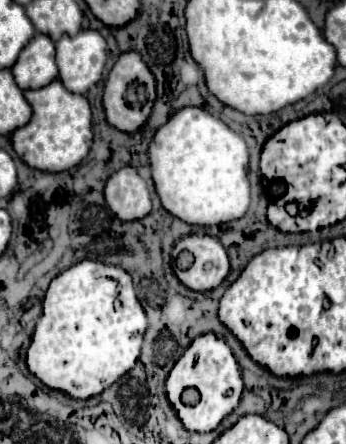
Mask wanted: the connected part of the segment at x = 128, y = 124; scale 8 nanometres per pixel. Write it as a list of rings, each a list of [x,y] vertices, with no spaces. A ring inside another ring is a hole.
[[[133,51],[123,53],[119,61],[113,65],[103,91],[103,107],[105,107],[107,121],[119,131],[135,133],[145,125],[153,107],[153,101],[155,101],[153,73],[149,73],[149,67],[141,61],[139,53],[133,53]]]

